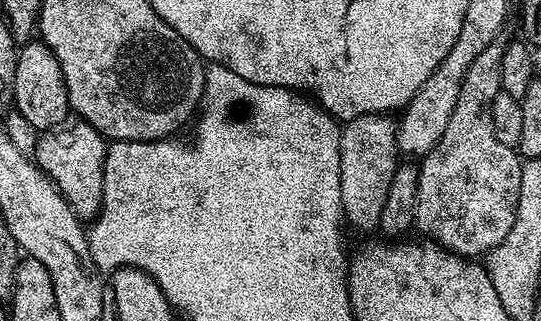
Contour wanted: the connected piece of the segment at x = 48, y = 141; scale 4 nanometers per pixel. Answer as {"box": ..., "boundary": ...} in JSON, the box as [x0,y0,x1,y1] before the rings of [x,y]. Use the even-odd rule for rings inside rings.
{"box":[34,121,106,223],"boundary":[[[83,121],[68,129],[45,132],[34,148],[34,159],[39,169],[64,194],[72,211],[84,223],[95,220],[102,210],[103,203],[103,169],[106,166],[105,137]]]}

